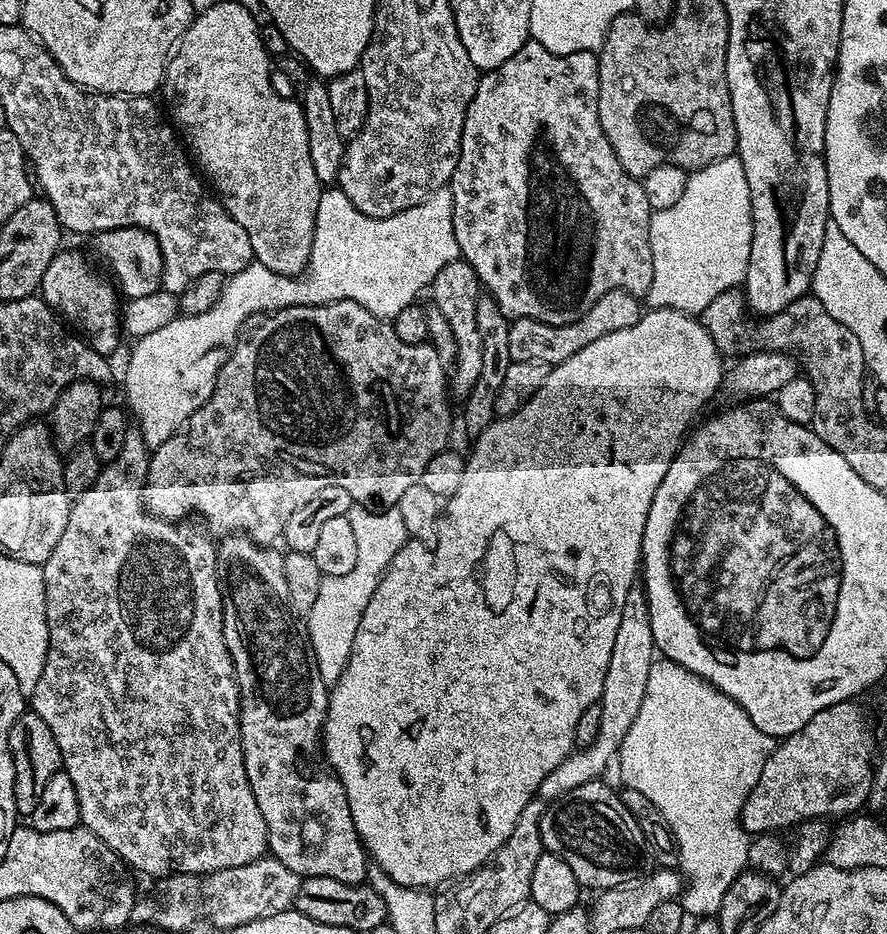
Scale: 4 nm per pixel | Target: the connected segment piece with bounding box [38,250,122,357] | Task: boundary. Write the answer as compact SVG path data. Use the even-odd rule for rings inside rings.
M57 252L50 266L46 266L38 292L49 308L67 321L90 347L98 350L98 354L113 355L112 351L119 346L122 337L122 312L118 304L116 308L118 290L107 277L100 278L92 270L91 262L82 253Z

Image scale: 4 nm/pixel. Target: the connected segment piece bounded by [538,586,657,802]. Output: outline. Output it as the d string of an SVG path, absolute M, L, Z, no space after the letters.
M634 586L626 594L626 603L622 606L622 619L618 622L618 635L614 637L614 650L610 654L610 666L606 666L606 682L598 701L602 718L594 742L583 745L566 757L546 778L542 778L539 799L545 802L556 800L586 782L601 779L608 768L608 763L617 759L626 730L638 718L638 709L642 707L642 698L646 698L646 678L650 678L650 666L657 655L654 632L650 630L650 610L648 595L643 587Z

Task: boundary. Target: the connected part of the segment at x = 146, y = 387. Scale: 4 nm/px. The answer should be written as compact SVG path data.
M338 186L329 187L320 193L312 253L308 267L300 275L280 276L261 264L248 264L241 272L225 279L220 297L214 306L210 306L210 310L206 310L206 314L177 315L175 320L162 326L162 330L154 330L154 334L146 334L133 343L136 345L128 356L128 369L124 372L127 411L149 449L162 446L162 442L166 442L166 438L170 438L170 434L182 427L186 418L190 418L190 414L194 414L194 410L198 410L210 398L216 388L221 366L226 362L229 352L236 347L242 329L249 323L248 316L271 314L279 308L289 308L291 304L330 304L334 300L353 300L358 302L358 306L366 306L370 314L390 322L399 312L406 310L406 306L417 303L419 296L416 295L431 285L438 270L459 256L458 242L454 238L451 187L439 188L418 206L410 206L381 220L362 214Z

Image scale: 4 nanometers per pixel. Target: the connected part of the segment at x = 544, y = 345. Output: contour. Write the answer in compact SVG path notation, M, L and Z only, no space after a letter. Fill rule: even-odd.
M624 288L610 290L610 294L602 294L590 310L582 314L574 322L566 326L550 326L546 322L538 322L534 318L518 318L509 323L510 330L510 358L512 362L546 362L547 364L561 364L566 362L582 346L590 346L598 338L606 334L614 334L614 330L627 330L628 327L634 326L642 314L641 297L630 294Z

